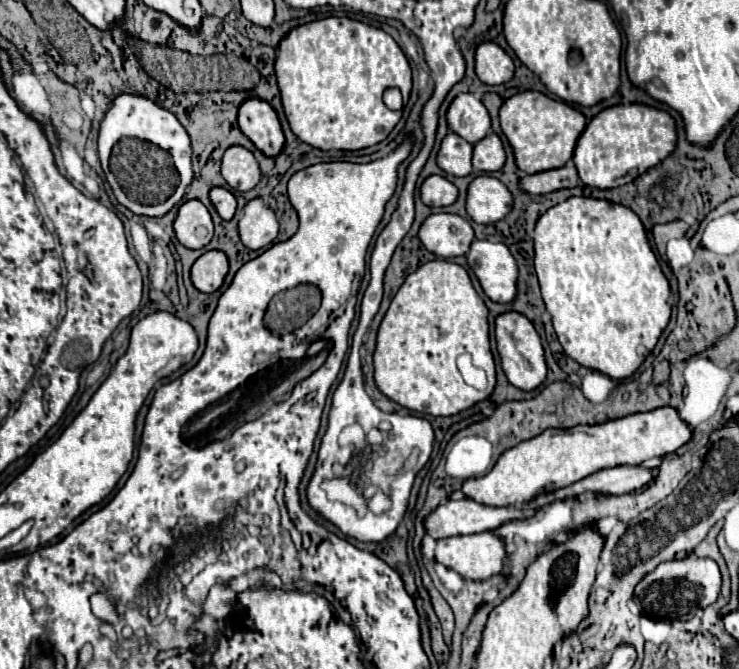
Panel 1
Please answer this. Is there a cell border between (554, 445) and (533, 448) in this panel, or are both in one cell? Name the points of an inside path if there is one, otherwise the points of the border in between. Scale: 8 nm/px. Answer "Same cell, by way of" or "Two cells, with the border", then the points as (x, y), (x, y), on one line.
Same cell, by way of (544, 449)

